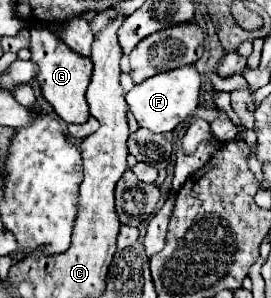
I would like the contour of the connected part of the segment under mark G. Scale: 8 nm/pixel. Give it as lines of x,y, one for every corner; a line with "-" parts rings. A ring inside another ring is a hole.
32,26
30,34
32,34
32,40
30,40
32,58
30,60
34,64
38,64
38,68
40,68
40,74
38,74
36,80
40,82
44,98
52,104
54,112
66,124
70,124
68,126
68,134
72,138
80,138
82,140
82,138
90,136
92,132
98,130
98,120
94,120
94,116
90,116
88,104
86,104
86,96
84,96
86,88
90,84
90,78
92,78
92,60
86,58
86,56
76,54
74,50
70,50
52,30
48,30
44,26

